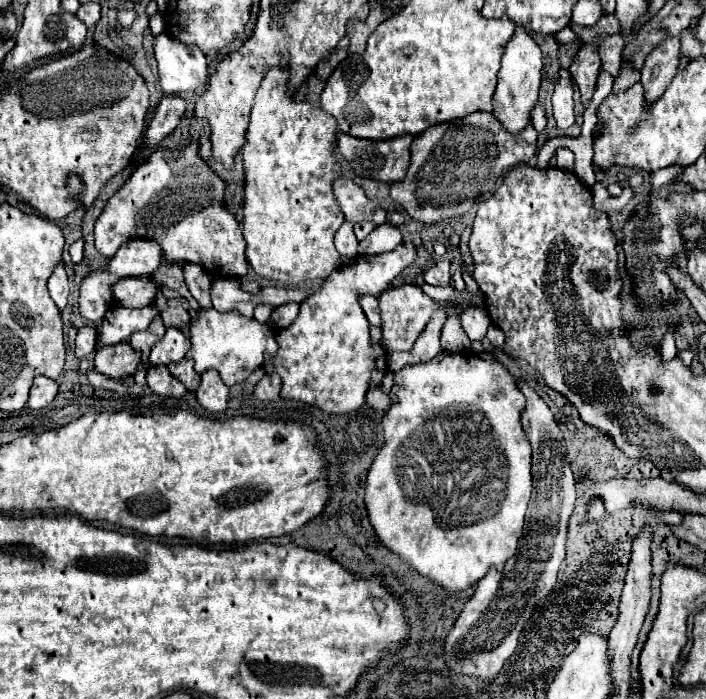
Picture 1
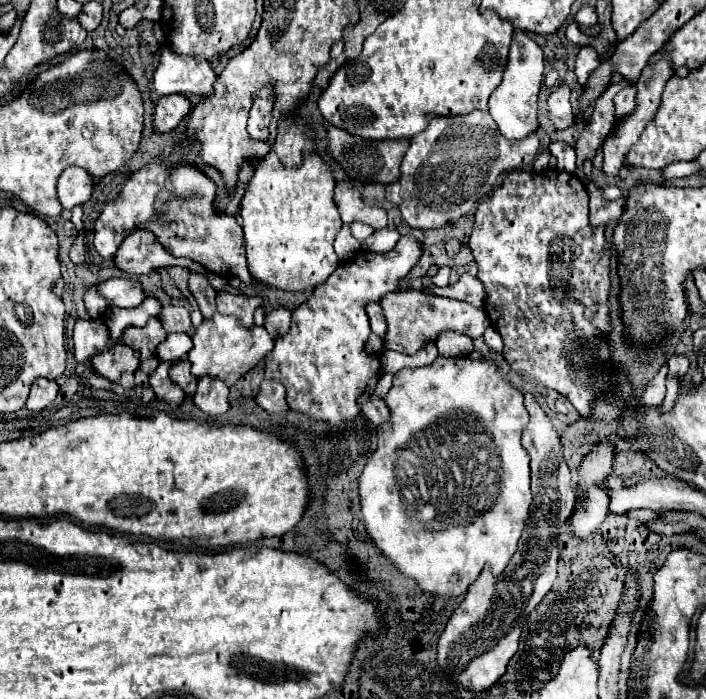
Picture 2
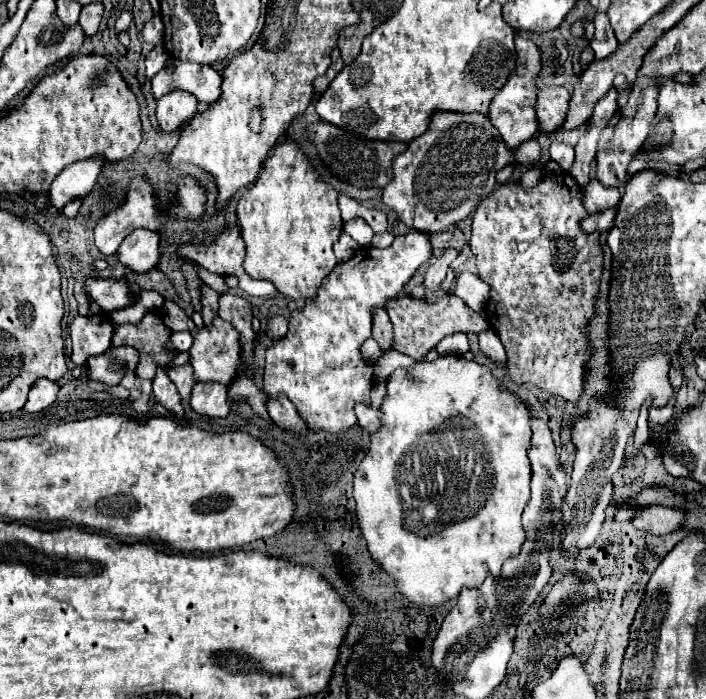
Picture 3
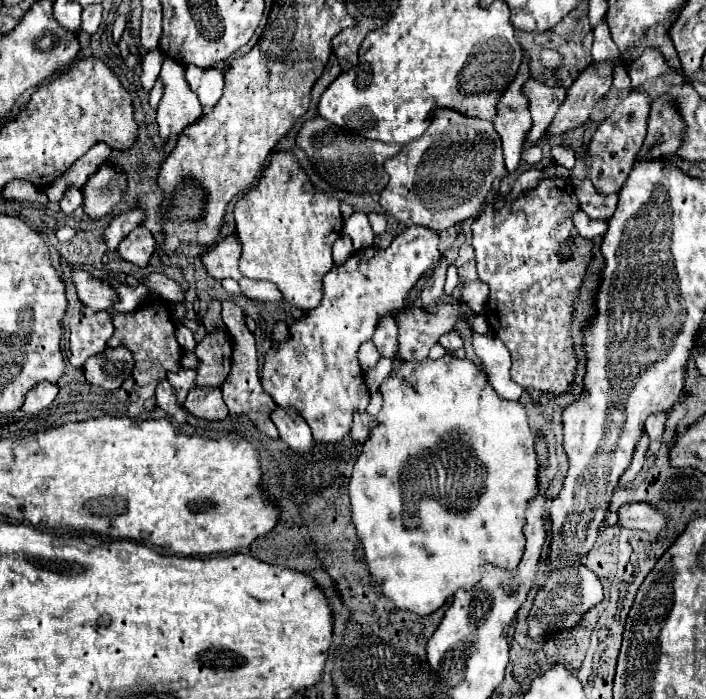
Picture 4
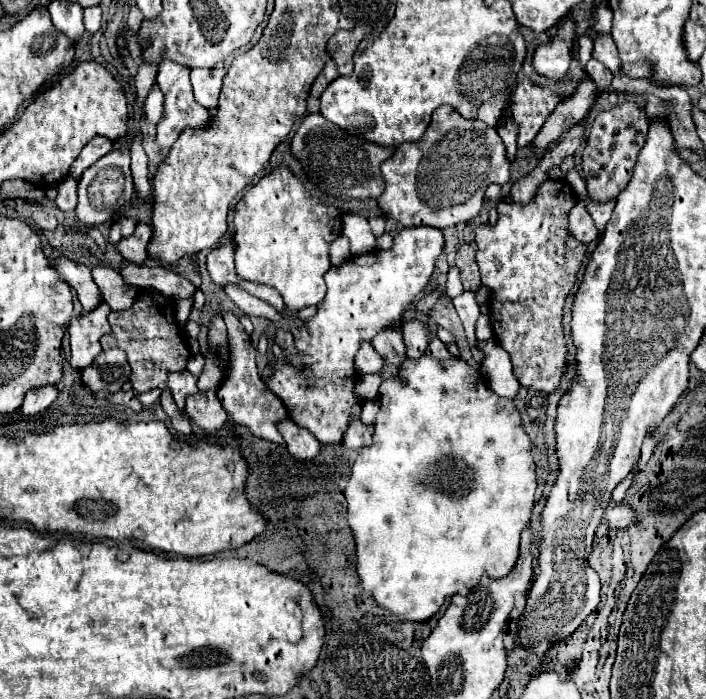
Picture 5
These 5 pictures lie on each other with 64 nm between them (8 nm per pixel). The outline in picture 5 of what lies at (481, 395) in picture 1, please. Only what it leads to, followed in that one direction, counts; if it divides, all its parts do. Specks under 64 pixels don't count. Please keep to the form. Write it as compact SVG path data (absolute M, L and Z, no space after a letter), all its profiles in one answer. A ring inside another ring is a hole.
M422 356L420 360L408 360L396 372L396 376L380 384L378 398L380 398L380 412L374 420L372 444L360 450L352 466L352 478L344 490L348 502L348 524L356 540L356 574L360 578L364 592L368 592L380 608L392 612L402 620L424 622L432 618L450 596L468 594L478 584L480 576L486 574L490 578L504 578L506 574L510 574L512 566L518 560L520 532L526 528L534 504L534 492L536 492L534 458L530 452L530 440L522 430L520 414L516 412L512 400L500 398L496 392L492 392L480 370L468 366L464 360L452 358L446 362L438 362L436 358L430 356Z

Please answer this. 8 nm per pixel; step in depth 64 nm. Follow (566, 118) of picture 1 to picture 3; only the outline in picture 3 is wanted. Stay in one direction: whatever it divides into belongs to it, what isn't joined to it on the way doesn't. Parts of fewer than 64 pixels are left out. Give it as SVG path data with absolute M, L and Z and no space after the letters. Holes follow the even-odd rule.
M542 88L536 98L536 116L538 116L538 131L535 140L542 150L548 153L552 143L564 143L575 147L579 140L579 131L559 131L558 126L566 114L566 106L570 100L566 88Z

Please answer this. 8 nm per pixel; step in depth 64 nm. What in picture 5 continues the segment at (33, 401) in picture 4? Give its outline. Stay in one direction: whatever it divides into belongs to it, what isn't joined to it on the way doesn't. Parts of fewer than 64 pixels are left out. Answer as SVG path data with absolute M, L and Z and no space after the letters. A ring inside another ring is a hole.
M40 386L40 388L32 388L26 392L24 402L20 412L30 416L30 414L40 414L44 412L58 396L58 390L54 386Z

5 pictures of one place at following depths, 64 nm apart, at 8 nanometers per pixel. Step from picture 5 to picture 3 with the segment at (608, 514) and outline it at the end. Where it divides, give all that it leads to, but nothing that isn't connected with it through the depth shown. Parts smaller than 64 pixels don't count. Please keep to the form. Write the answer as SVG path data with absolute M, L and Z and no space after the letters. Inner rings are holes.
M634 506L632 512L634 518L630 520L630 524L656 536L666 536L684 522L684 514L680 510L666 506Z

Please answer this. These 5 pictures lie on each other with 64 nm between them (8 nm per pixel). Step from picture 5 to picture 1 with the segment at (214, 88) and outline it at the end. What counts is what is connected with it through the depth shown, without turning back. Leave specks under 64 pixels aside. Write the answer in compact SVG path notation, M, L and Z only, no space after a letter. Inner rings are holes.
M162 32L154 38L160 88L166 94L198 90L208 84L208 60L198 48L178 44L176 38Z

